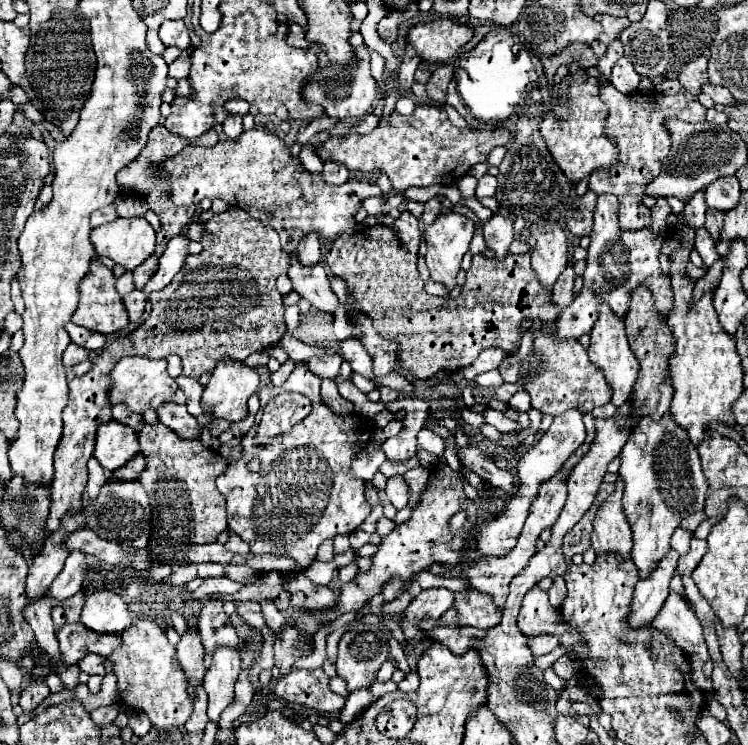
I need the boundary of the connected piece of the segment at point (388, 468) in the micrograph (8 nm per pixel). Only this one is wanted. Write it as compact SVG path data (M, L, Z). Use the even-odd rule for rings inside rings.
M417 455L413 456L406 463L403 462L391 462L384 461L382 465L380 465L380 471L386 475L386 477L394 477L394 475L402 476L409 469L420 466Z

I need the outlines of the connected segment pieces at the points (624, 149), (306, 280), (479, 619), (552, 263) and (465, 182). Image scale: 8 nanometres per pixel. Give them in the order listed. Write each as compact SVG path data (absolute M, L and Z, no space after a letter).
M610 83L600 89L602 103L608 105L608 119L604 125L606 135L612 139L612 143L618 147L618 163L612 167L612 171L594 171L590 175L588 189L596 195L600 193L612 193L616 195L620 203L620 227L628 231L650 227L650 209L644 207L642 199L646 195L648 183L660 173L662 161L666 159L670 151L670 139L668 133L662 127L662 121L666 117L676 117L690 123L702 123L706 121L706 109L696 101L686 101L684 93L678 95L646 95L646 93L632 93L624 95L616 91Z
M292 253L292 265L288 269L288 277L294 285L294 291L308 299L312 307L322 309L326 313L334 313L338 307L338 299L328 287L328 275L322 265L312 265L312 267L300 267L296 263L296 253Z
M466 589L454 593L454 609L458 611L456 625L458 627L480 627L480 629L490 629L496 623L500 623L500 611L496 611L496 605L488 595L476 591L476 589Z
M536 223L530 227L536 245L532 249L532 269L546 291L552 291L558 277L568 267L568 241L558 223Z
M464 175L458 183L460 183L460 193L462 193L462 197L464 197L464 199L474 197L474 189L476 189L476 179L474 179L474 177Z

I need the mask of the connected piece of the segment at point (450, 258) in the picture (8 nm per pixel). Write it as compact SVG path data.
M462 213L438 215L426 231L426 265L434 281L442 283L448 291L456 287L460 261L468 251L474 235L474 221Z

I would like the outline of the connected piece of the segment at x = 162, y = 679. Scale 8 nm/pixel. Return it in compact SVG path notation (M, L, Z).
M140 619L122 633L124 643L106 657L112 663L112 673L118 677L118 697L126 709L144 711L156 729L184 727L192 715L192 699L184 691L184 673L176 663L176 647L168 643L164 631L148 621Z

